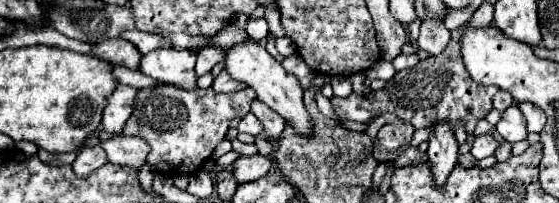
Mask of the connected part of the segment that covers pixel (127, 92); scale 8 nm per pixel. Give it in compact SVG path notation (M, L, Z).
M119 84L115 88L115 92L109 96L109 104L105 106L105 112L103 112L103 124L101 124L103 130L107 130L113 136L123 132L123 126L133 110L135 94L137 94L137 88L131 88L129 85Z

